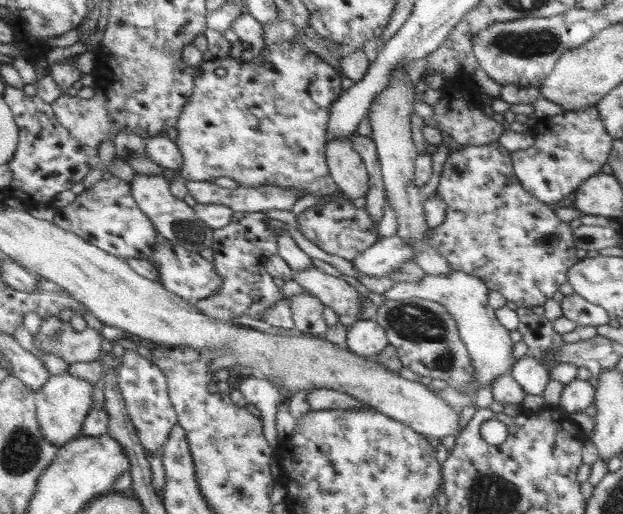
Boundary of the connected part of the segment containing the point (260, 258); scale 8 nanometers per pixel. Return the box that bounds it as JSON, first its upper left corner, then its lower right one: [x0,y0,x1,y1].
[196,212,290,320]

